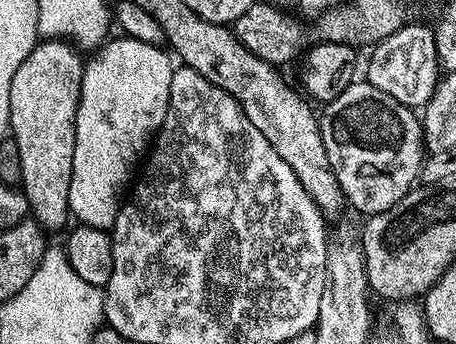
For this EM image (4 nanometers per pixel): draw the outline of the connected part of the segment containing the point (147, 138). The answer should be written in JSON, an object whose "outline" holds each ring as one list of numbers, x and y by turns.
{"outline":[[111,38,101,44,91,54,95,55,85,60,82,68,80,101,74,122,76,145,72,153,72,185,68,185,71,216,79,224,102,231,113,228,122,208,124,196,135,178,136,168,144,152,151,146,165,114,168,113,169,86,176,70,175,64,170,64,171,56,169,54,166,56,162,47,153,47,135,39,117,38]]}

